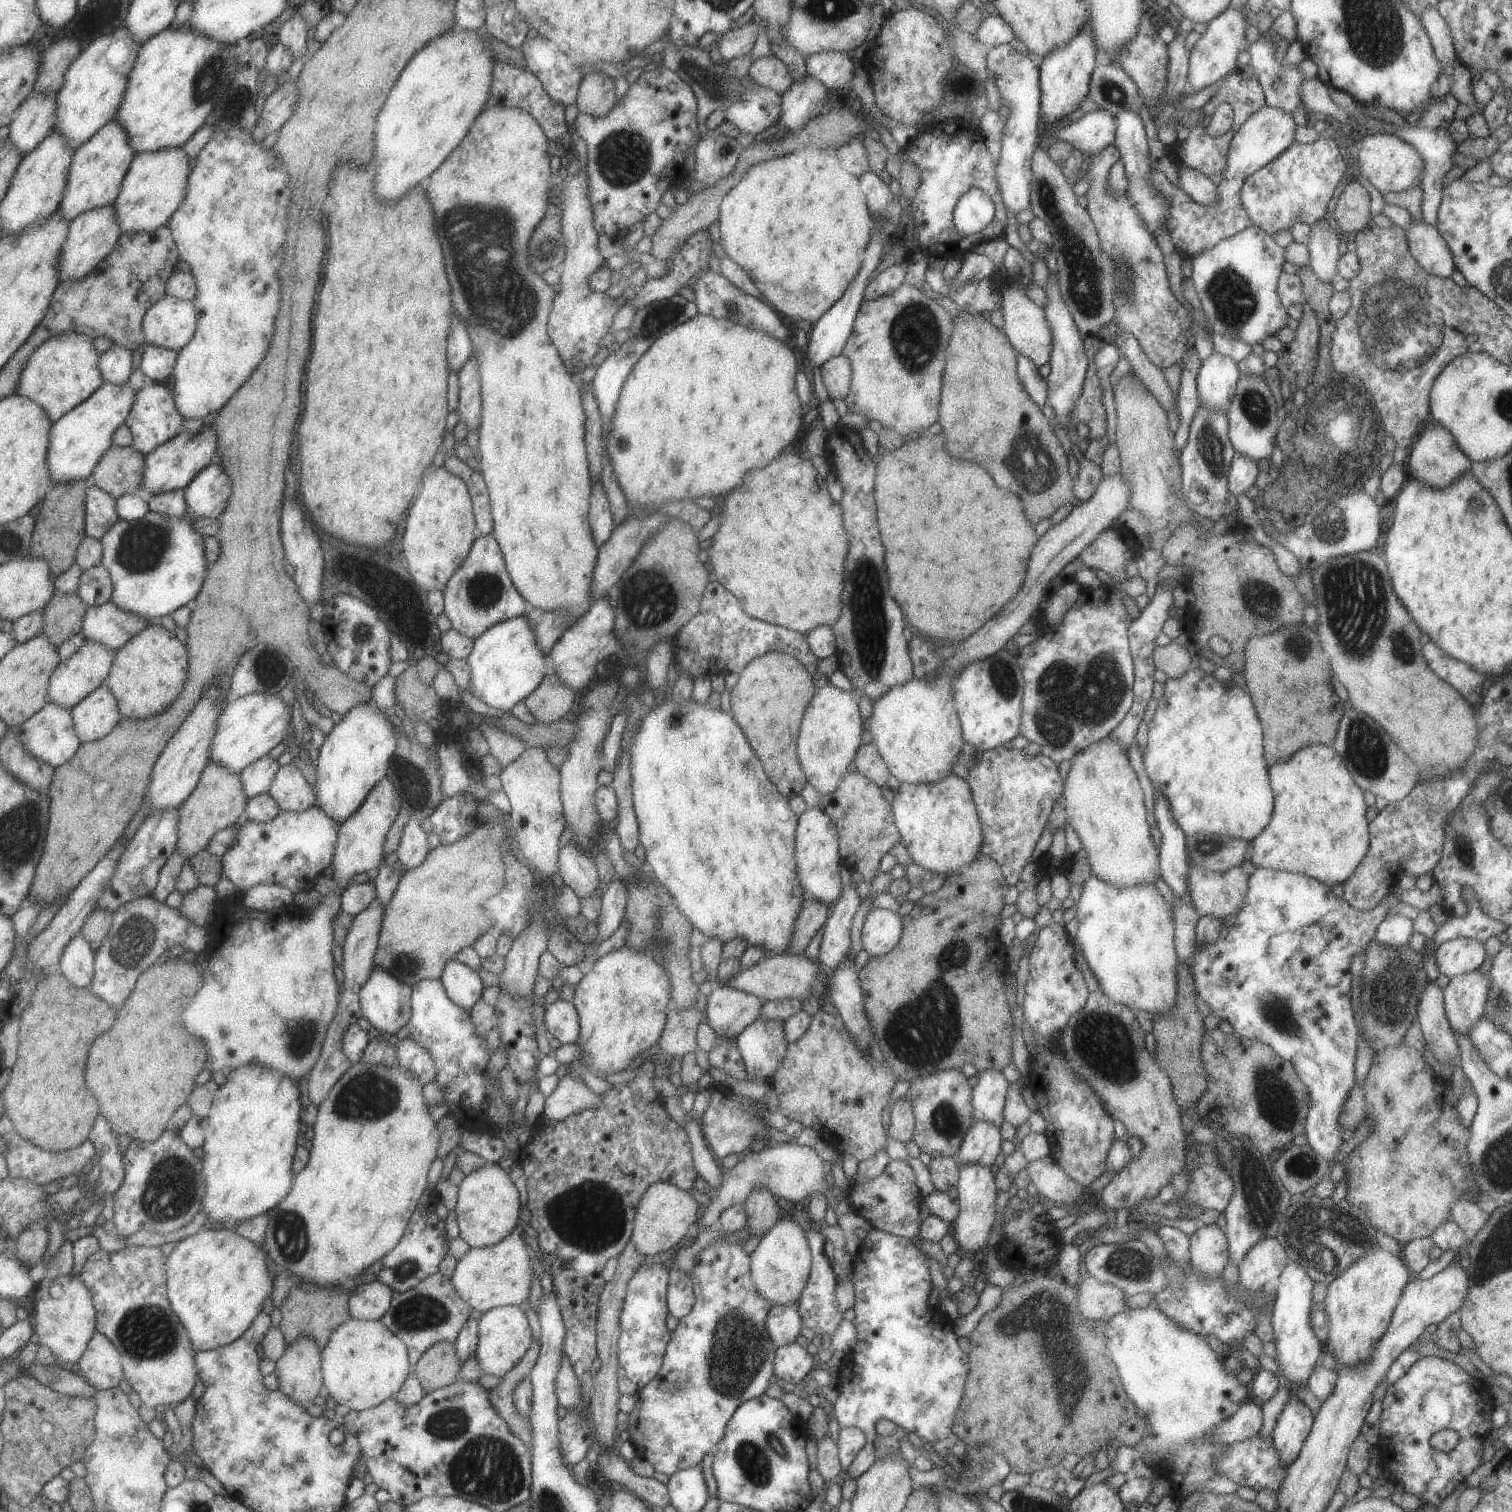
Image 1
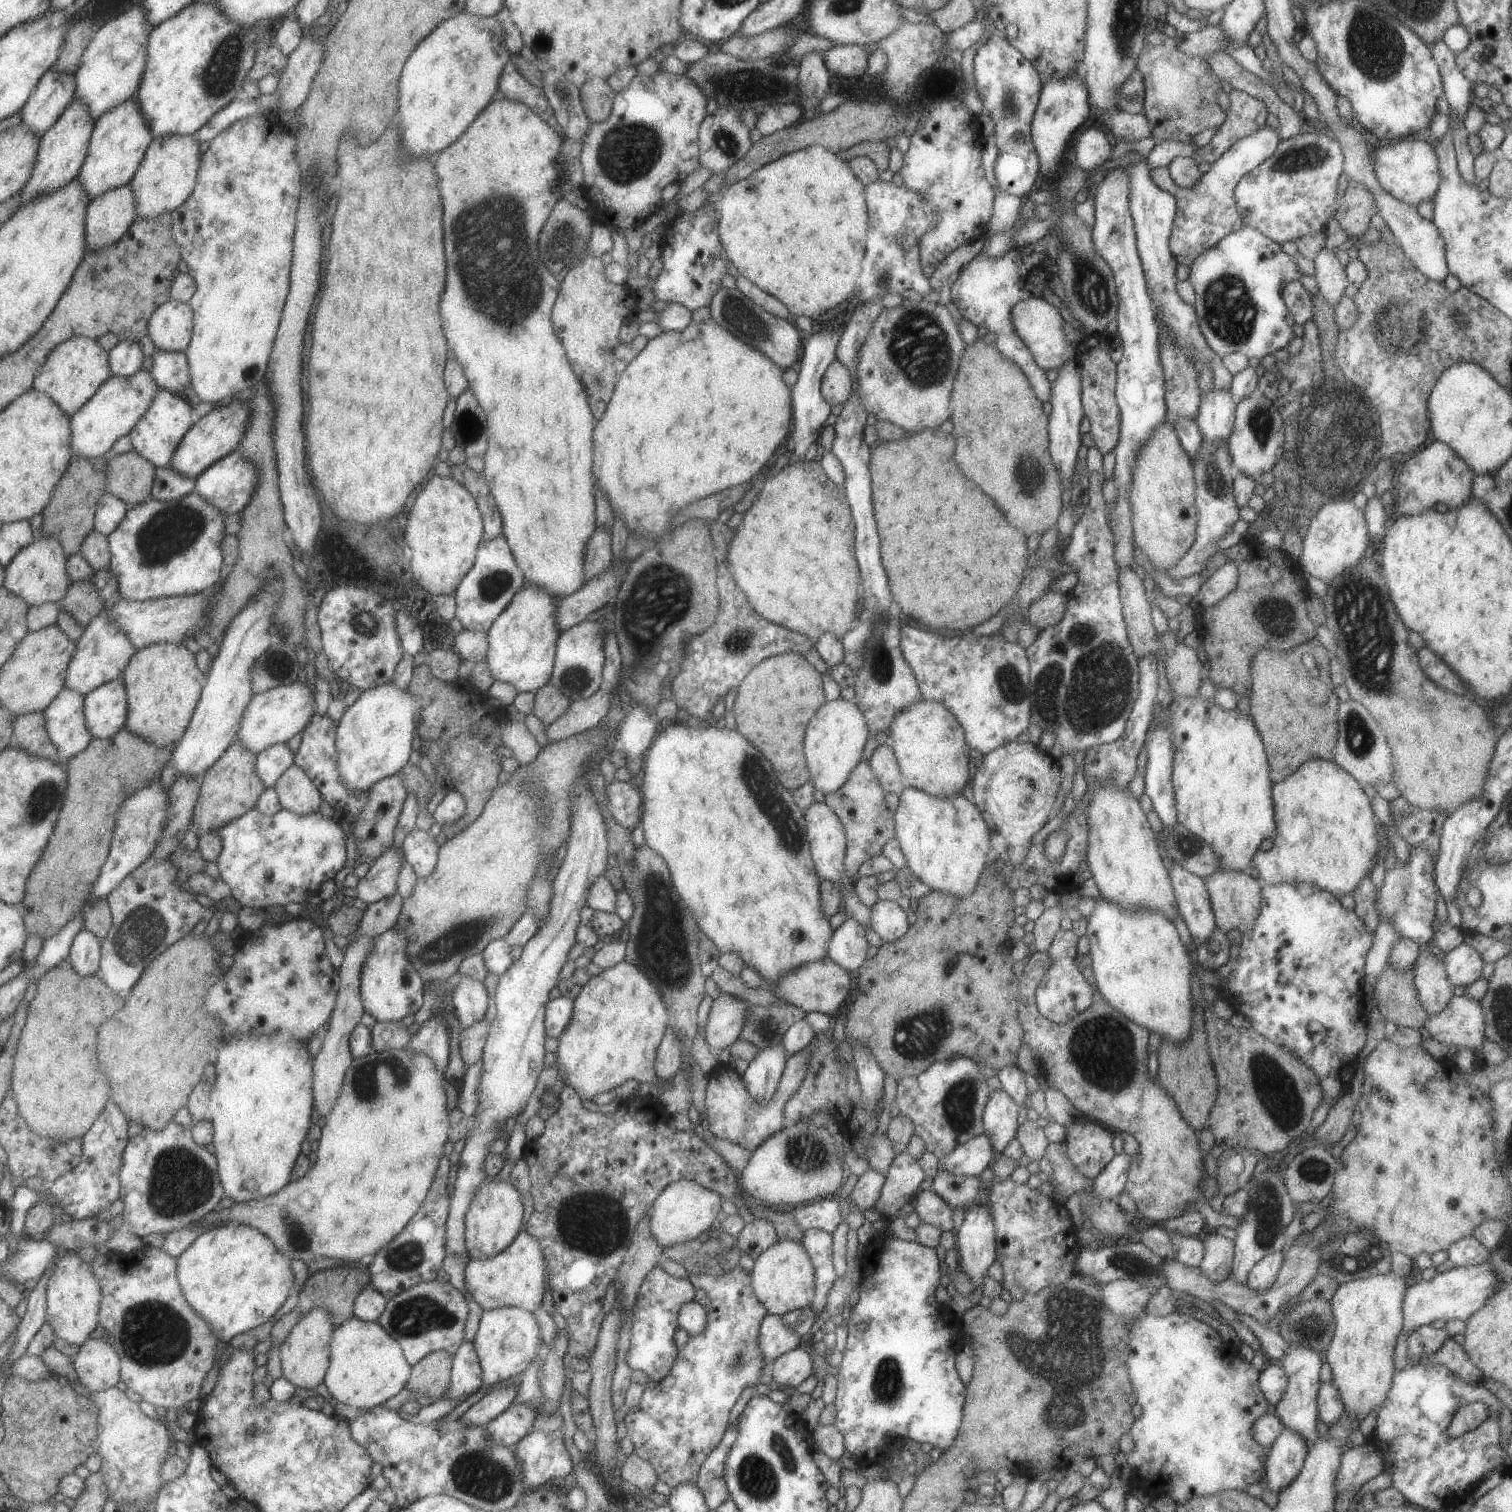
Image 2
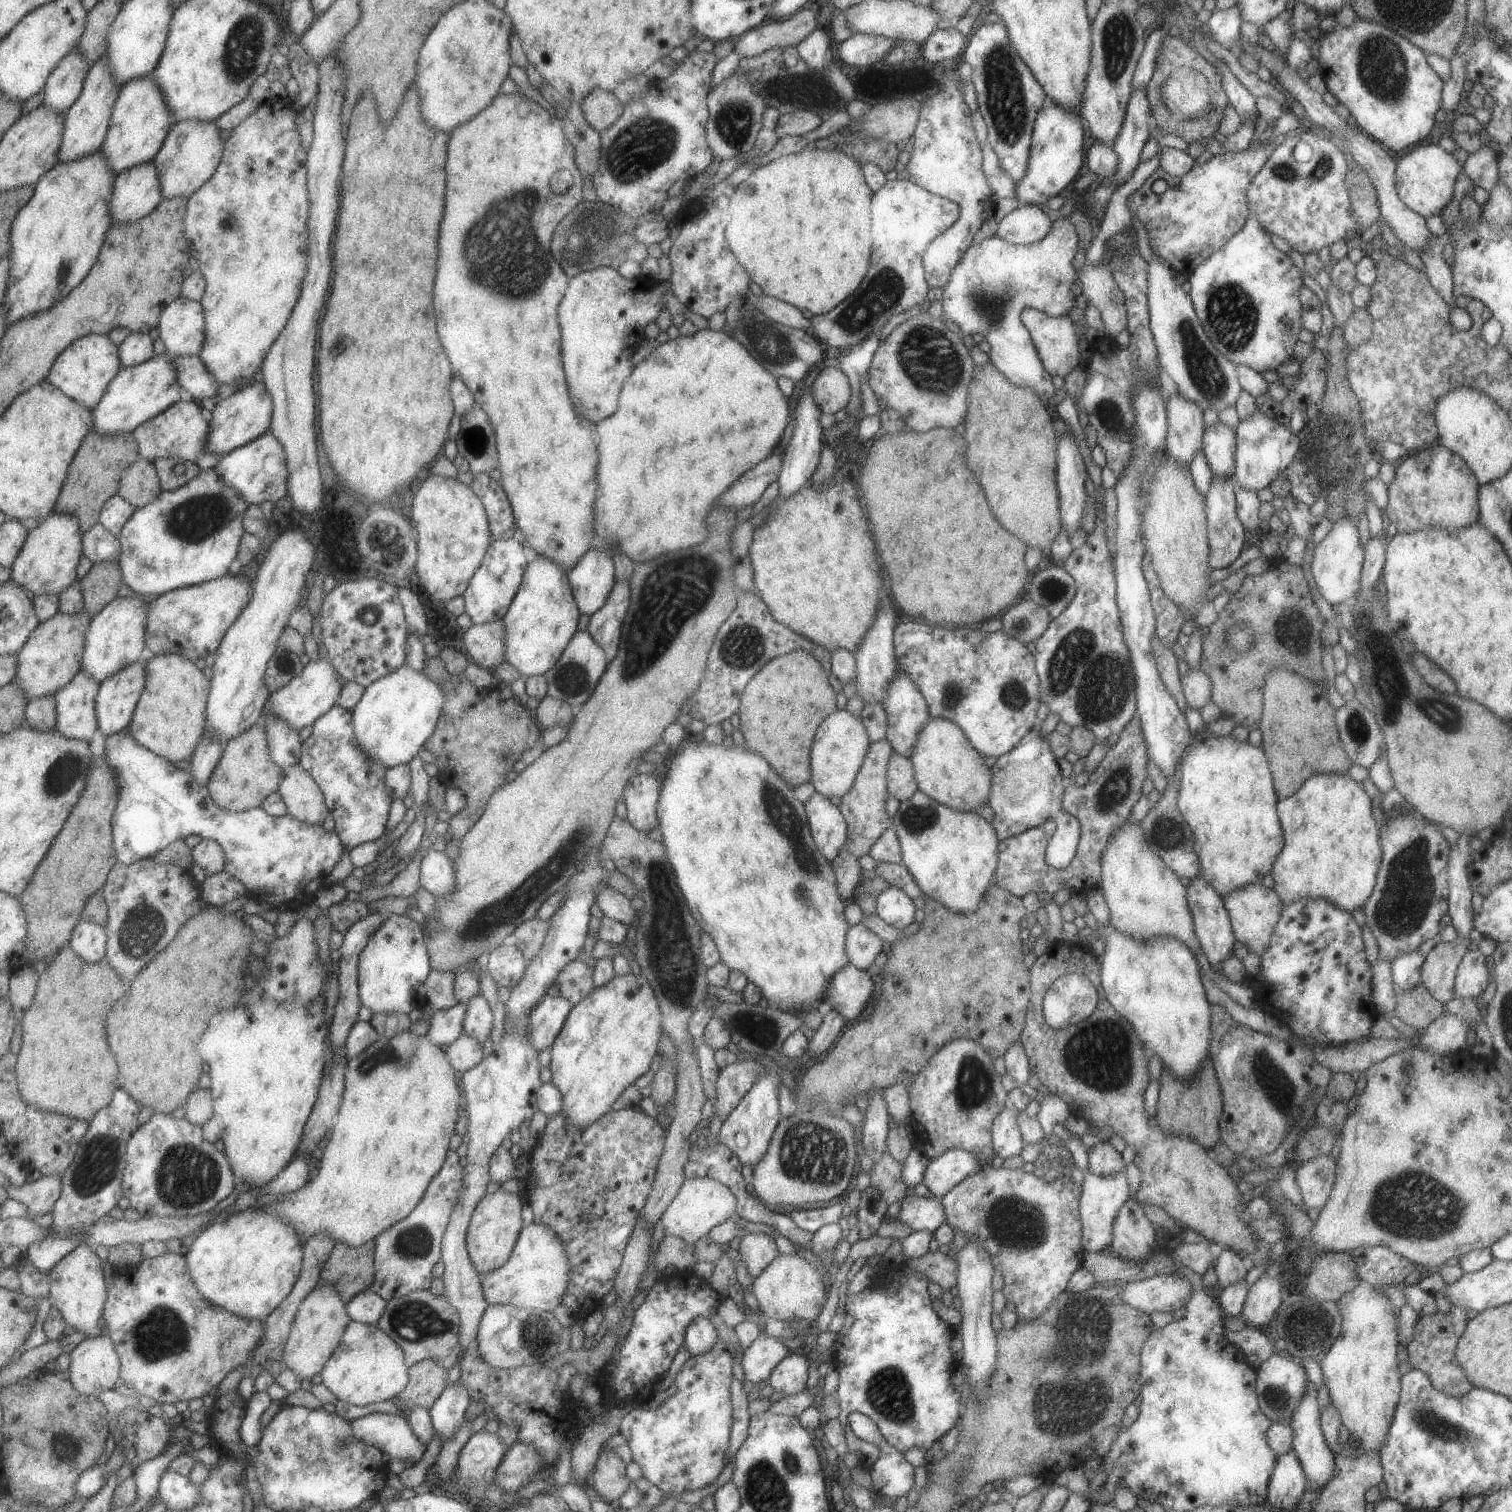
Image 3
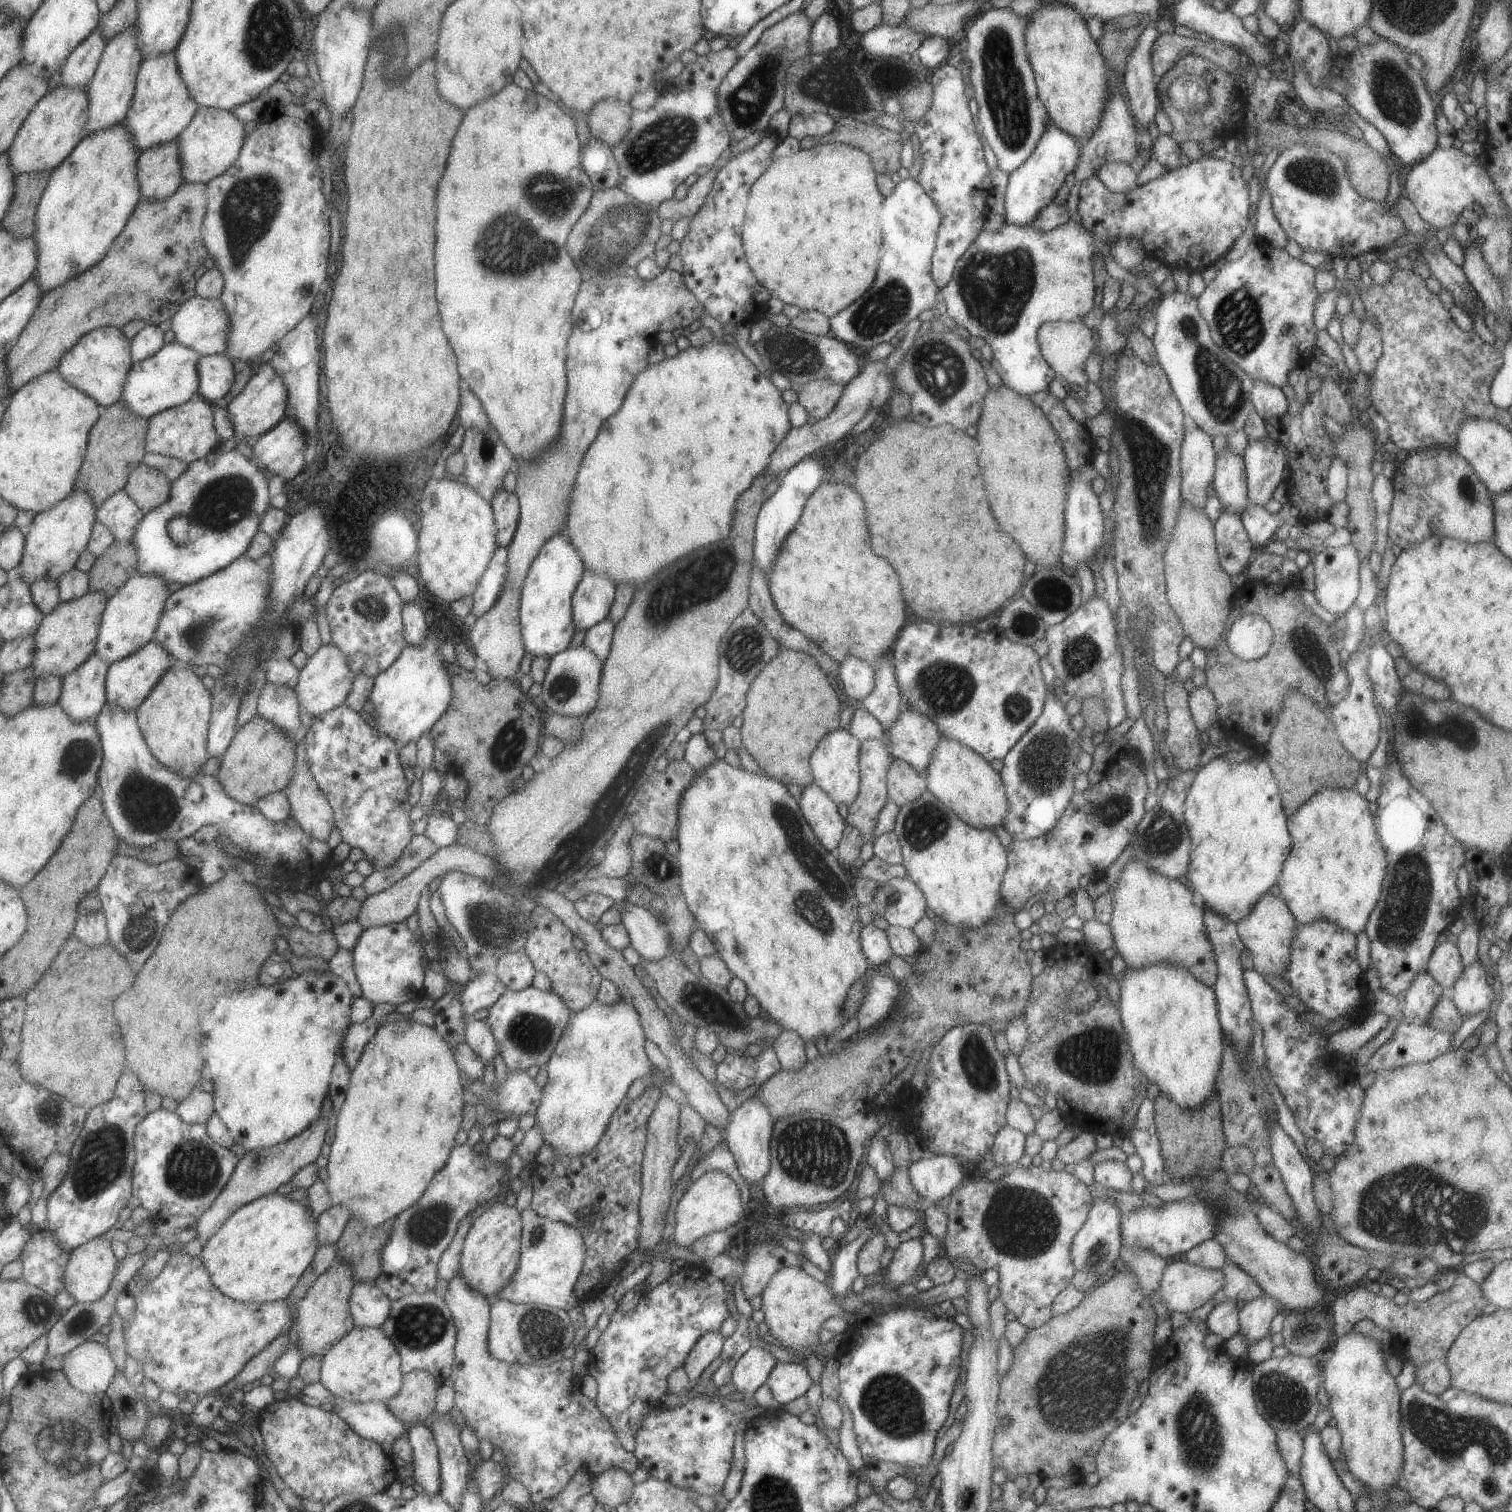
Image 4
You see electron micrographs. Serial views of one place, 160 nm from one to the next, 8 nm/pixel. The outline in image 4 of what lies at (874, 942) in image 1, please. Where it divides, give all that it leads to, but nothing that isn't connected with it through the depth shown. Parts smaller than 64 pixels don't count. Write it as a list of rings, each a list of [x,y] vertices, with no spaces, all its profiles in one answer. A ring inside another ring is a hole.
[[[906,874],[876,886],[872,907],[894,927],[911,929],[925,914],[926,902],[917,883]]]

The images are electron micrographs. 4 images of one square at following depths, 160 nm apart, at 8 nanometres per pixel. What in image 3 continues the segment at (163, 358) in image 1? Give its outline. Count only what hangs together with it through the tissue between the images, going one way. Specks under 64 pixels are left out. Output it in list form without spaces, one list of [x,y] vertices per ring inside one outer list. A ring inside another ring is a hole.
[[[197,355],[172,357],[176,378],[185,396],[199,403],[199,400],[212,399],[217,394],[217,379]]]

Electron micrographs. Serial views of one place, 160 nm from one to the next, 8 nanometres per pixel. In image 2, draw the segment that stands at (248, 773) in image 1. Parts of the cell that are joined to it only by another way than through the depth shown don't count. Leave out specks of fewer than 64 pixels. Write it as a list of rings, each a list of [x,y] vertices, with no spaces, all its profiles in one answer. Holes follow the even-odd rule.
[[[287,743],[273,744],[263,748],[255,758],[255,774],[266,788],[273,787],[277,778],[294,763]]]

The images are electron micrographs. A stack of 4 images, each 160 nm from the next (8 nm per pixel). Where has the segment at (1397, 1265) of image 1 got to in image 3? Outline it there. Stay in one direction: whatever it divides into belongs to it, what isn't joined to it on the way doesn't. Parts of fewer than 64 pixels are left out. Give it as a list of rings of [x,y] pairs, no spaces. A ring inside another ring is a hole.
[[[1360,1281],[1353,1290],[1341,1294],[1336,1301],[1341,1316],[1341,1329],[1325,1357],[1319,1362],[1323,1382],[1329,1393],[1329,1401],[1339,1414],[1341,1425],[1349,1431],[1349,1440],[1358,1450],[1379,1452],[1385,1444],[1391,1418],[1398,1402],[1400,1375],[1398,1372],[1397,1346],[1398,1330],[1394,1322],[1394,1307],[1383,1294],[1381,1287]]]

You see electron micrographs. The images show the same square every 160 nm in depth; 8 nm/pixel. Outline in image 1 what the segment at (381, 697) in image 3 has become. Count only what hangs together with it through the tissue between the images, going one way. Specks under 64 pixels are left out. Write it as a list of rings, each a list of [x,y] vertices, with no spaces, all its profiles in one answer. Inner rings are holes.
[[[370,699],[343,715],[318,749],[315,784],[311,788],[318,802],[316,807],[337,822],[337,826],[345,822],[361,806],[371,788],[386,777],[387,764],[397,745],[393,728],[385,712]]]

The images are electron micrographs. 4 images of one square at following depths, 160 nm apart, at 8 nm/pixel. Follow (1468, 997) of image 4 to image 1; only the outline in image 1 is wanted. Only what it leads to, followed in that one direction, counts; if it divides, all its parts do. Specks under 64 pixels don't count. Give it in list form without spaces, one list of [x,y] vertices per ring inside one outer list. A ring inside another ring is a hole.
[[[1455,938],[1435,948],[1435,962],[1445,978],[1480,968],[1485,960],[1484,944],[1473,938]]]

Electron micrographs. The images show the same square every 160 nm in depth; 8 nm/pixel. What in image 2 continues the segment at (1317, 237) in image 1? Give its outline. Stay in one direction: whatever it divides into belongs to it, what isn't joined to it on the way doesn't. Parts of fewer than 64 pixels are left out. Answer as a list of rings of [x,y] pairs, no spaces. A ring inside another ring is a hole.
[[[1323,248],[1315,254],[1312,262],[1318,294],[1333,307],[1344,296],[1343,290],[1348,284],[1344,267],[1337,261],[1335,250]]]

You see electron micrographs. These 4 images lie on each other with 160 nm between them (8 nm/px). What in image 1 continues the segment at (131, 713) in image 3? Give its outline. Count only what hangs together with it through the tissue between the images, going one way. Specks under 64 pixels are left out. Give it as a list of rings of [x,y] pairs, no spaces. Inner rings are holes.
[[[106,685],[99,686],[85,701],[77,704],[71,714],[77,736],[83,743],[105,738],[124,718],[113,690]]]

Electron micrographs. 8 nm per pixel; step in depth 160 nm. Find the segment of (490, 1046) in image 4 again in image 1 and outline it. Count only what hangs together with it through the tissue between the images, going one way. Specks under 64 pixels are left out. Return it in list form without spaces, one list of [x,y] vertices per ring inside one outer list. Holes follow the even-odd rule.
[[[456,959],[445,962],[445,968],[439,976],[446,996],[466,1012],[479,1000],[484,991],[478,972],[457,962]]]

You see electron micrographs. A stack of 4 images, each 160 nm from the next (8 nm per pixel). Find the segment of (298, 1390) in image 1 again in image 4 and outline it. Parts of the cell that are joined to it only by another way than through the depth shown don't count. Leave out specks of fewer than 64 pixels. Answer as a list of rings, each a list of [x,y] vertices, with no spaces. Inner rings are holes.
[[[335,1258],[322,1274],[317,1276],[302,1298],[296,1302],[296,1346],[303,1357],[323,1354],[327,1348],[354,1327],[350,1308],[350,1290],[354,1285],[350,1264]]]

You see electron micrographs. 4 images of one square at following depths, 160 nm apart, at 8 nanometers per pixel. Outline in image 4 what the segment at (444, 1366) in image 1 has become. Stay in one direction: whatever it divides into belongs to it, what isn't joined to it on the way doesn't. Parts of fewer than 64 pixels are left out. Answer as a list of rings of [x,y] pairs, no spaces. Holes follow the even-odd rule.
[[[412,1370],[402,1376],[398,1393],[384,1401],[389,1412],[403,1424],[425,1424],[434,1413],[436,1388],[439,1381],[422,1370]]]

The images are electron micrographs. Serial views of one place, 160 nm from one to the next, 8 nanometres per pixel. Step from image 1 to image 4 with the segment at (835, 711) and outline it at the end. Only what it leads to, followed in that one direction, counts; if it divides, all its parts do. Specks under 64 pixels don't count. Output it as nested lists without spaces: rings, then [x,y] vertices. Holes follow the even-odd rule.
[[[839,727],[821,738],[809,757],[812,783],[827,794],[836,805],[842,802],[849,806],[859,792],[859,753],[860,740],[849,734],[848,729]]]

